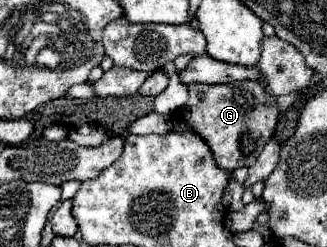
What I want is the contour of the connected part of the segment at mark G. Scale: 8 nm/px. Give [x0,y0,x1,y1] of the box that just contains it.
[180,80,278,172]

